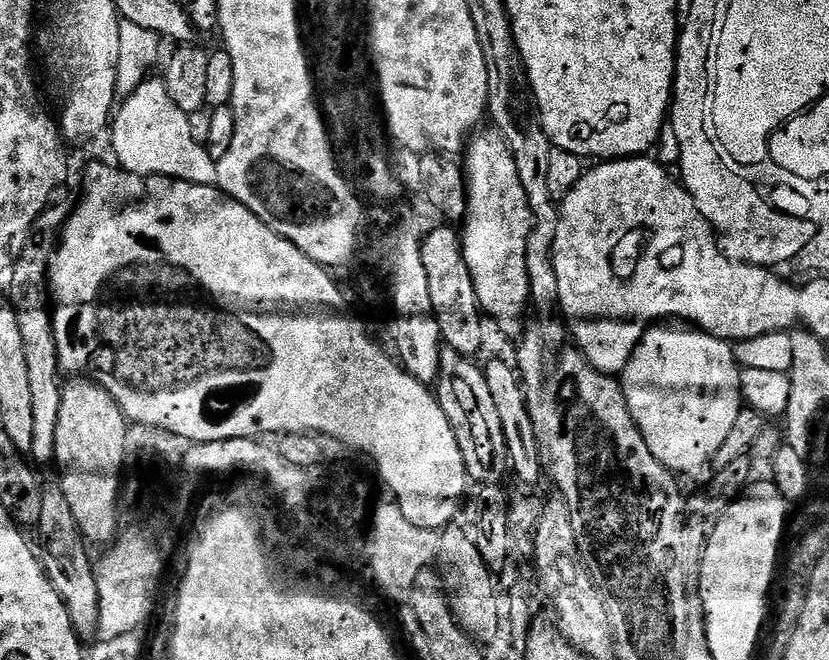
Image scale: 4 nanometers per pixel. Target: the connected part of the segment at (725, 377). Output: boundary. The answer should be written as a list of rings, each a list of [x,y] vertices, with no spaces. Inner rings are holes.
[[[653,326],[644,333],[630,362],[626,362],[622,383],[628,409],[646,446],[650,446],[650,454],[654,454],[654,458],[658,458],[658,462],[674,474],[681,474],[707,465],[718,446],[726,442],[734,422],[738,422],[738,414],[742,410],[741,367],[736,362],[736,353],[729,341],[719,340],[717,336],[692,326],[664,327],[668,326]]]

